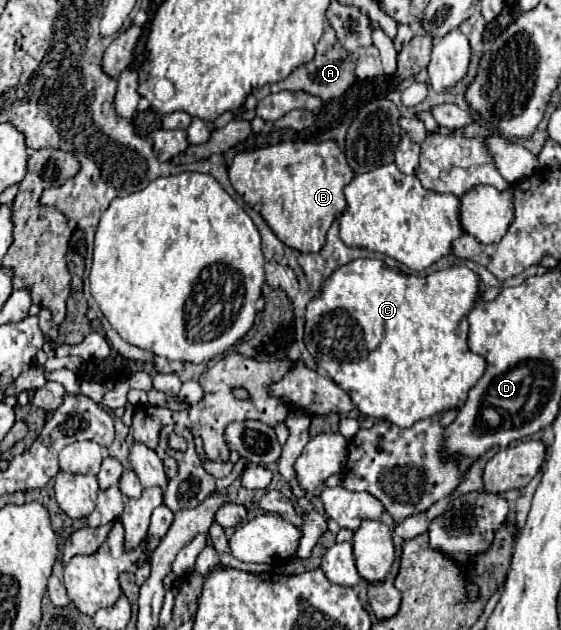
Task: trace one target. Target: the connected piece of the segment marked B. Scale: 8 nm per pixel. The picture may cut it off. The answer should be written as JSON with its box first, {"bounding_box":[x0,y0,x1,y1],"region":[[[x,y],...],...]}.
{"bounding_box":[228,139,354,253],"region":[[[334,139],[322,143],[282,141],[254,151],[242,151],[234,157],[228,173],[232,187],[238,195],[242,195],[244,203],[254,207],[264,217],[268,227],[278,235],[282,243],[302,253],[318,253],[326,245],[326,233],[330,225],[346,211],[344,187],[354,179],[354,171],[346,163],[346,153]]]}

